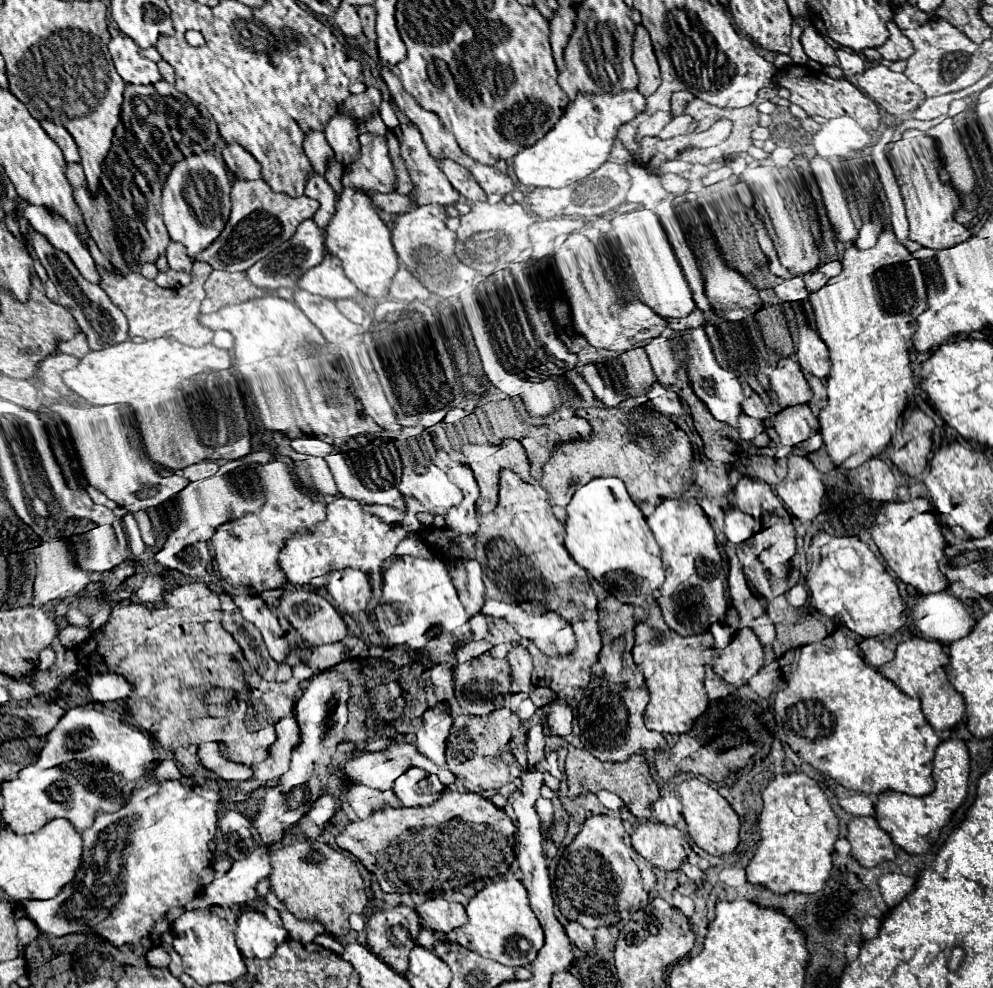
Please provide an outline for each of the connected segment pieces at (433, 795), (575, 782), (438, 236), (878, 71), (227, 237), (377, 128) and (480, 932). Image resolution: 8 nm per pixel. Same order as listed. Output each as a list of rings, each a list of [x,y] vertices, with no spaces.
[[[410,768],[394,780],[392,790],[404,806],[428,806],[442,796],[444,786],[434,774],[428,774],[420,768]]]
[[[570,746],[568,756],[566,756],[566,778],[568,778],[568,788],[570,788],[568,796],[570,798],[576,798],[578,794],[582,794],[582,790],[588,790],[588,792],[608,790],[608,792],[618,794],[636,818],[650,818],[652,816],[650,806],[660,798],[660,790],[658,790],[656,782],[652,780],[648,762],[644,760],[642,754],[634,754],[626,762],[600,762],[590,752]]]
[[[426,204],[426,206],[416,206],[406,214],[400,214],[396,220],[396,226],[392,228],[392,244],[396,254],[400,256],[402,264],[418,278],[422,284],[444,298],[456,296],[464,288],[474,284],[474,278],[478,276],[476,270],[464,266],[456,256],[454,256],[454,242],[456,234],[446,228],[446,208],[440,204]]]
[[[884,64],[864,70],[856,80],[860,90],[890,116],[908,114],[916,110],[926,98],[914,82],[910,82],[904,74],[892,72]]]
[[[234,180],[232,182],[232,214],[226,222],[222,234],[194,260],[196,262],[208,262],[214,270],[226,270],[226,272],[244,272],[254,262],[264,258],[264,254],[270,254],[274,248],[278,248],[282,242],[290,240],[296,232],[298,224],[312,218],[318,210],[318,202],[308,196],[292,198],[282,192],[272,192],[264,180]]]
[[[374,114],[372,120],[368,122],[358,122],[346,116],[332,116],[332,120],[328,120],[324,134],[328,144],[334,150],[334,158],[340,164],[348,164],[352,160],[356,160],[358,156],[358,134],[362,132],[374,132],[374,134],[386,134],[386,126],[380,118],[380,114]]]
[[[500,880],[500,882],[492,882],[484,886],[470,900],[466,914],[468,914],[468,924],[456,928],[456,942],[468,950],[478,952],[484,958],[496,960],[504,966],[526,966],[528,968],[536,960],[540,948],[544,946],[544,932],[528,904],[528,894],[526,894],[526,888],[520,884],[520,880]]]

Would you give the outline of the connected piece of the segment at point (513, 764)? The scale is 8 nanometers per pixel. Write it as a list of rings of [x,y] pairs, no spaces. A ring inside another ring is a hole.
[[[500,708],[490,712],[488,716],[456,716],[448,736],[446,760],[448,768],[462,782],[468,792],[484,792],[498,790],[500,786],[514,782],[520,776],[520,764],[512,756],[508,742],[510,734],[510,718],[512,712],[508,708]]]

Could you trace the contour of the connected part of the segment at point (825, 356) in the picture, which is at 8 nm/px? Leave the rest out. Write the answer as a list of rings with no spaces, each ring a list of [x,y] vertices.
[[[794,304],[794,310],[796,310],[796,318],[798,318],[798,330],[800,330],[796,360],[804,374],[812,374],[812,376],[818,376],[820,380],[826,380],[828,372],[832,368],[830,352],[828,352],[824,340],[818,336],[818,332],[808,326],[800,304]]]

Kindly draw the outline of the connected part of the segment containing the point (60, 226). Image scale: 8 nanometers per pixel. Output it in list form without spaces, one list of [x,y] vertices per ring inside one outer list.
[[[20,198],[16,202],[18,202],[16,210],[20,208],[24,212],[24,218],[30,222],[30,226],[36,232],[44,234],[52,246],[66,252],[88,282],[100,284],[100,272],[96,268],[92,254],[80,242],[76,232],[72,230],[72,226],[62,216],[56,216],[56,212],[48,212],[48,208],[44,208],[44,206],[32,206]]]

